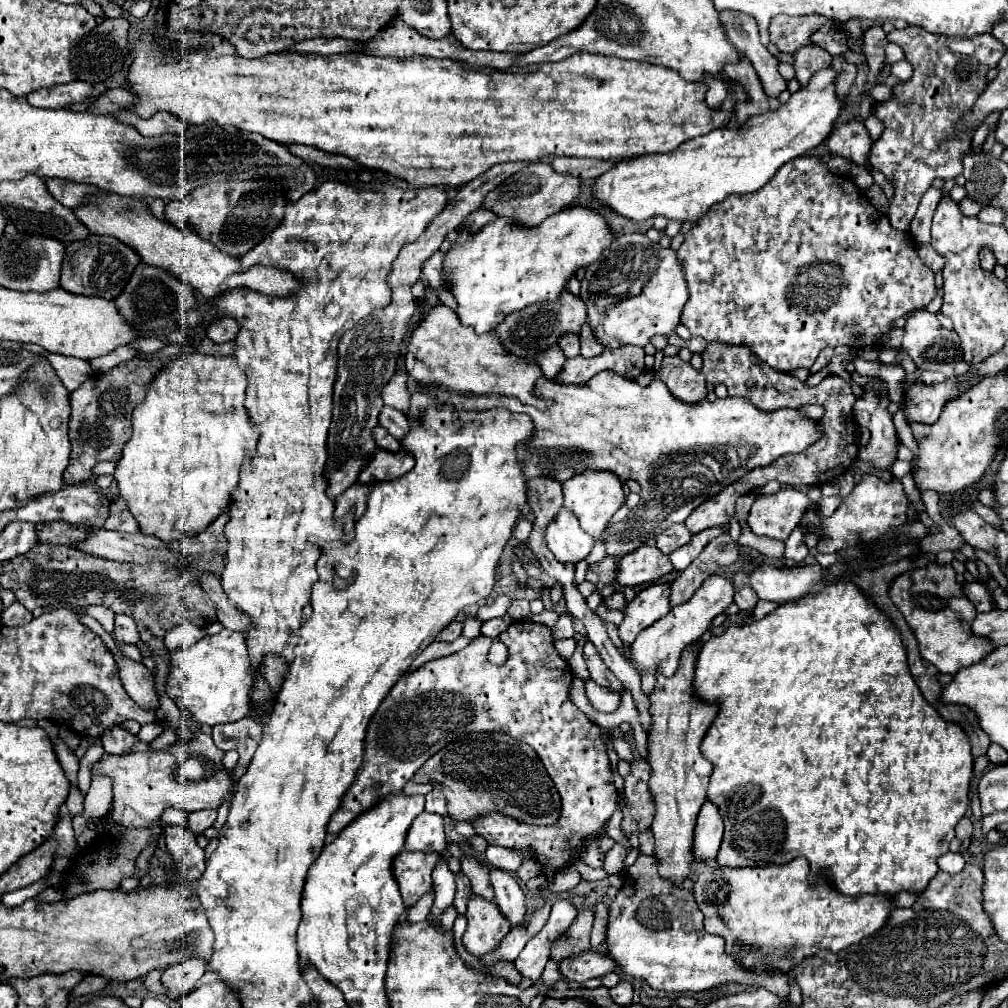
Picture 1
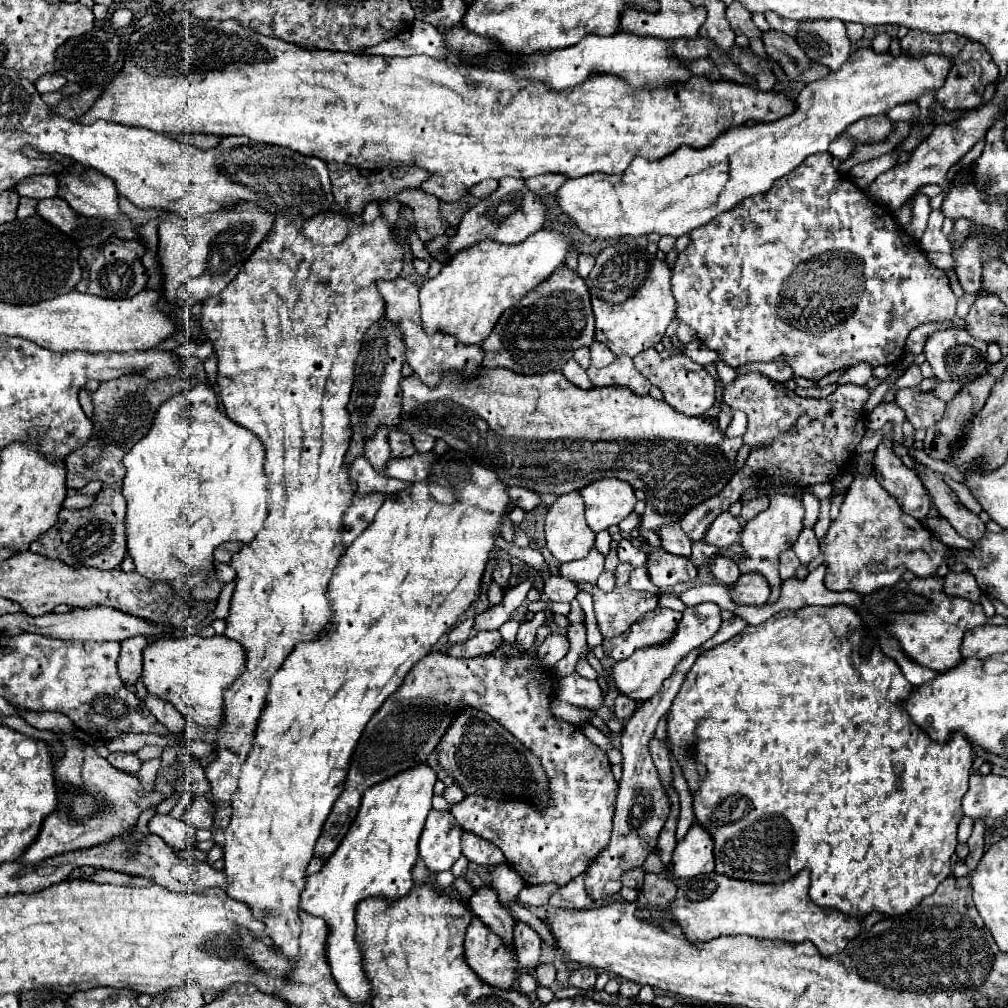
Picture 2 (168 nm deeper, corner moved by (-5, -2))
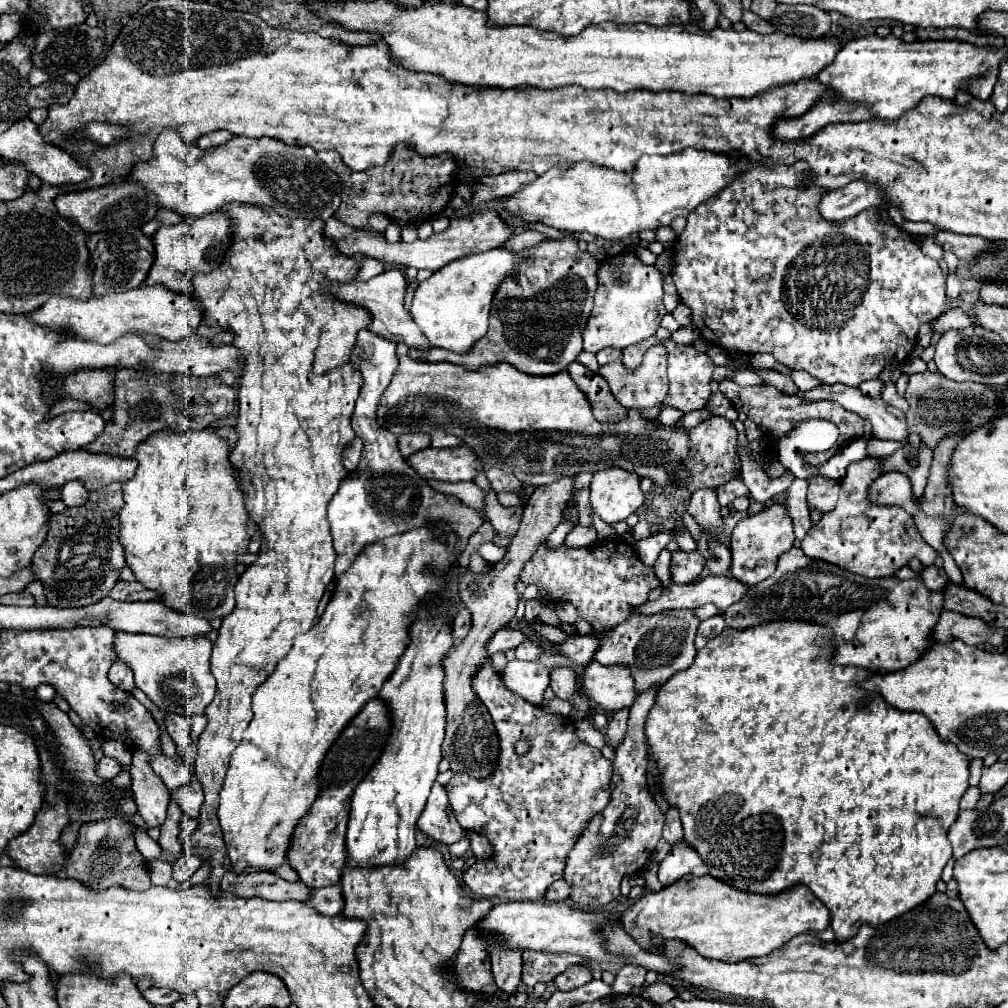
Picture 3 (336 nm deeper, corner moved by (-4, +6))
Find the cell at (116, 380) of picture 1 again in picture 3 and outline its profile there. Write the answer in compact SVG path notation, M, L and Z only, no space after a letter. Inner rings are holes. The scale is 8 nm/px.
M120 369L116 373L112 385L114 385L112 419L106 421L102 435L84 447L92 453L134 457L134 447L160 429L176 429L176 431L198 429L198 425L194 425L196 417L206 415L204 421L220 423L222 419L232 415L236 409L236 387L224 385L218 377L196 377L196 375L184 375L184 373L172 373L172 375L146 373L146 385L144 385L142 371ZM190 393L206 393L206 399L190 397ZM188 401L190 401L190 419L184 413L184 405ZM202 405L204 405L206 413L202 413Z

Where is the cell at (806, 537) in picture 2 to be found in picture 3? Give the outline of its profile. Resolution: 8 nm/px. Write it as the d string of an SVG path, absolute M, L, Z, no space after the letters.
M794 479L792 487L786 493L788 493L788 501L784 505L788 507L788 513L794 521L794 535L796 535L798 541L802 541L804 535L812 529L810 509L808 509L808 503L806 503L808 481L806 479Z

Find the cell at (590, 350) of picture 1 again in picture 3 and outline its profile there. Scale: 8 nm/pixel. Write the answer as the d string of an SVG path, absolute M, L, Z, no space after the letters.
M602 349L600 353L596 353L596 357L598 357L598 363L600 363L600 365L606 365L606 363L610 363L610 361L620 359L620 357L622 357L622 351L620 351L620 349Z

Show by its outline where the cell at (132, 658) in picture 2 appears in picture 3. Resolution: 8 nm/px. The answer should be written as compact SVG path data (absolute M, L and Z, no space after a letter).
M116 659L112 663L112 667L110 667L108 677L122 691L132 691L134 689L134 673L132 673L132 669L124 661L118 661Z

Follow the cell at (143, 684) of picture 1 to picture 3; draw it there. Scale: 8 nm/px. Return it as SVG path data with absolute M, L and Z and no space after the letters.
M166 713L166 719L164 719L164 725L166 725L166 731L168 735L174 739L180 755L188 757L188 751L190 751L190 721L184 717L184 715L178 715L178 713Z

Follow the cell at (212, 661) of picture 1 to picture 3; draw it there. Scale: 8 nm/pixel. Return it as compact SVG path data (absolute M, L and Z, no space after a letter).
M116 633L118 659L126 661L136 679L136 687L142 689L150 701L166 711L180 713L184 717L202 715L216 693L216 681L210 673L212 641L204 635L168 639L160 635L144 633Z

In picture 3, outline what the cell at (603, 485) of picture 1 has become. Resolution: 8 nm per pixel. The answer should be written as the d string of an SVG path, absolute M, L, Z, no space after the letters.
M624 469L596 471L590 483L592 511L606 523L624 521L644 503L644 493L638 485L638 475Z

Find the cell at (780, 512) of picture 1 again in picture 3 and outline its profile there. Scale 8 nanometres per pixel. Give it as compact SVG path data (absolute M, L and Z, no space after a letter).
M772 503L764 507L756 515L746 515L740 519L730 535L730 551L732 551L732 577L736 577L742 583L756 585L764 579L768 579L776 571L778 557L792 549L794 545L794 531L792 531L792 517L788 517L786 505Z

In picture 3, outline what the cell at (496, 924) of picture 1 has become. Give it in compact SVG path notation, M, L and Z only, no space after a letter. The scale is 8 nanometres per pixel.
M474 929L464 933L458 957L456 957L456 975L460 987L468 991L496 993L496 983L492 977L490 953L480 945L480 937L476 937Z

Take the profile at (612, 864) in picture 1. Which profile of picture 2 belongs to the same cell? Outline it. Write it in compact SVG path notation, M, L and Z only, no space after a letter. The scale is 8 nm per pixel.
M693 649L693 653L689 653L689 657L683 657L681 665L677 665L673 675L663 681L661 689L649 701L645 701L623 727L623 733L621 733L623 777L619 781L619 791L617 791L611 841L601 853L597 853L597 857L591 861L591 865L587 867L587 873L585 873L585 891L593 901L603 901L603 899L617 895L621 891L621 875L625 871L641 867L645 857L649 853L653 853L657 847L659 833L669 817L669 801L667 801L665 793L661 793L657 769L655 769L651 753L649 753L649 741L653 739L659 719L667 715L667 711L673 703L673 697L677 695L687 671L693 667L697 657L699 657L699 649Z

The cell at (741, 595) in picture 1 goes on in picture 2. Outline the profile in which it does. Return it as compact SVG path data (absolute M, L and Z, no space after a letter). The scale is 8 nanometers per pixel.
M717 553L713 563L709 565L709 571L715 579L723 581L725 585L735 585L737 577L741 575L737 569L737 563L733 559L729 559L725 553Z

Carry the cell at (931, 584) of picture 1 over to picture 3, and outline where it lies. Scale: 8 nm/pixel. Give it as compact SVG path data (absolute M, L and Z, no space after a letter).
M792 547L790 551L782 553L778 559L778 567L772 577L764 579L760 585L752 585L746 599L726 609L726 625L736 629L746 629L750 625L760 625L774 619L802 619L802 621L814 621L820 625L832 627L836 635L836 655L834 663L840 665L856 665L866 669L886 669L886 671L900 671L928 645L932 645L932 629L936 627L936 621L940 619L940 613L944 611L944 593L932 591L920 581L920 577L902 581L898 577L882 577L882 579L866 579L854 573L848 573L844 569L838 569L836 565L808 559L802 549Z

